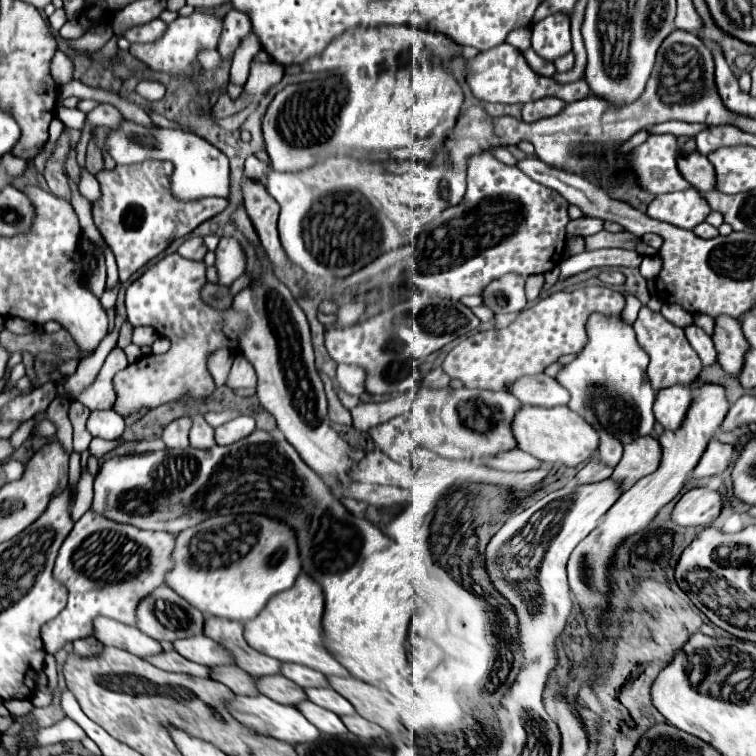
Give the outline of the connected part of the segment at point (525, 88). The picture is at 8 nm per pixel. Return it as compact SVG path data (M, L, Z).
M507 42L491 48L491 50L479 52L475 58L469 58L465 62L465 76L467 76L467 84L469 84L471 92L483 102L525 104L531 100L545 98L545 96L559 96L565 102L575 102L575 100L581 100L589 94L589 86L585 80L577 80L571 84L555 84L551 78L535 74L529 68L529 64L525 62L523 54Z

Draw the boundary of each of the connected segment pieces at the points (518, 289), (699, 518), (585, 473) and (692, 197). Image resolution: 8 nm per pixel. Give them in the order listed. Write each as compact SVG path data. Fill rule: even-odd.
M505 274L503 278L497 278L485 288L483 304L491 308L493 314L523 310L527 306L523 284L525 284L525 278L519 274Z
M693 488L681 496L671 520L679 526L709 526L723 510L723 496L709 488Z
M595 454L595 456L585 464L585 468L581 468L581 470L577 472L575 482L577 482L577 484L603 482L603 480L607 480L607 476L611 476L611 474L613 474L613 468L601 464L601 462L599 462L599 456Z
M689 188L679 192L679 202L675 202L675 210L679 210L679 224L683 224L683 228L687 230L693 230L709 216L711 206L703 202L703 196L695 188Z

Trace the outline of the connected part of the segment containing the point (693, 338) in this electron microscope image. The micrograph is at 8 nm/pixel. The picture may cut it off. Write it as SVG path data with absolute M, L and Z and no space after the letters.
M689 326L685 328L685 334L687 334L687 340L691 342L693 350L697 352L697 356L701 358L703 366L713 366L717 362L717 350L715 350L715 344L711 340L711 336L707 336L699 326Z

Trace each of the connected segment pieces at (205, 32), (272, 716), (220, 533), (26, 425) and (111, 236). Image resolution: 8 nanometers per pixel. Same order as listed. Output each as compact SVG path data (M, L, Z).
M195 10L187 18L179 16L177 20L169 22L165 34L159 40L149 44L131 44L129 52L141 62L145 62L151 70L159 70L171 76L197 76L201 74L201 64L197 60L197 54L201 50L217 50L221 30L223 30L223 18L203 10Z
M235 696L229 702L229 712L235 714L239 722L243 722L247 728L259 732L259 734L269 734L273 738L279 738L287 744L299 744L299 742L315 742L315 738L321 736L319 728L315 728L295 706L285 706L279 702L269 700L267 696Z
M259 514L213 516L177 536L175 568L165 582L207 616L247 622L275 594L289 590L301 572L295 534L281 522Z
M31 418L27 422L22 423L19 428L9 437L15 449L19 448L22 443L31 435L31 431L35 424L35 418Z
M145 160L139 164L115 166L113 170L101 170L97 174L103 196L97 204L93 204L93 218L117 258L121 282L125 282L151 258L159 256L175 238L187 236L199 224L223 212L223 208L227 206L225 198L201 198L199 202L191 204L173 200L169 196L171 172L171 162Z

